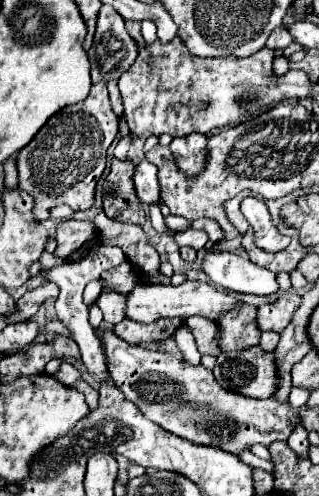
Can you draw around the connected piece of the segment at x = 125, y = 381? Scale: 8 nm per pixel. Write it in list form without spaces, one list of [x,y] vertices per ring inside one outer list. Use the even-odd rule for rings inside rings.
[[[111,330],[99,334],[105,346],[105,358],[117,388],[125,400],[133,402],[141,414],[163,430],[181,436],[195,444],[225,448],[231,454],[245,450],[251,444],[269,446],[277,440],[287,440],[301,410],[291,410],[289,404],[265,398],[255,400],[229,390],[223,390],[213,372],[203,366],[189,366],[183,360],[165,352],[131,346]]]

